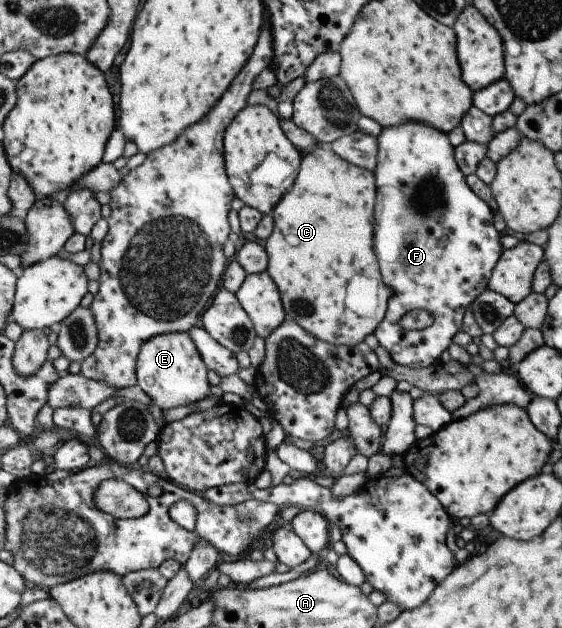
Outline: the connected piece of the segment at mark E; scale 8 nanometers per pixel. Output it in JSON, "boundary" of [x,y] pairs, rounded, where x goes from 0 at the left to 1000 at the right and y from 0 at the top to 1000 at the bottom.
{"boundary":[[[338,529],[290,532],[254,548],[242,596],[249,619],[269,635],[270,645],[294,654],[361,639],[375,626],[372,588]]]}

